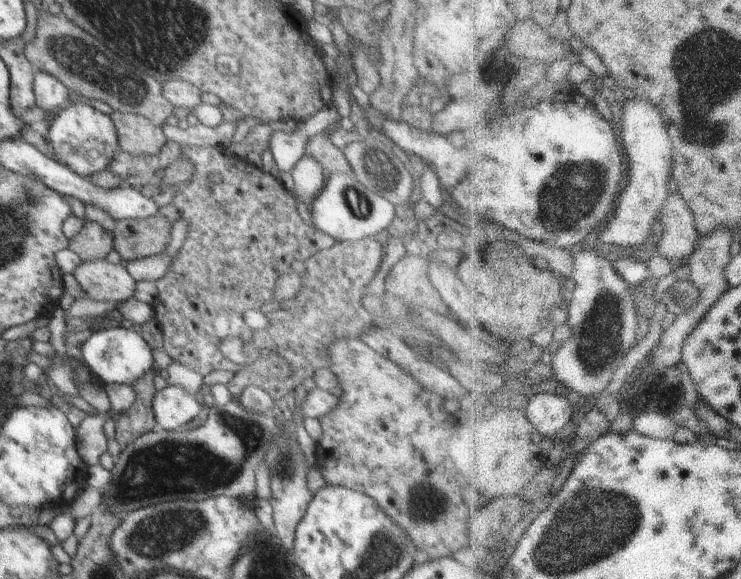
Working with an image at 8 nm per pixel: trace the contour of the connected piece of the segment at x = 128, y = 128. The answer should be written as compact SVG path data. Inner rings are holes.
M114 111L109 116L116 126L120 150L134 156L160 154L167 141L162 127L136 113Z

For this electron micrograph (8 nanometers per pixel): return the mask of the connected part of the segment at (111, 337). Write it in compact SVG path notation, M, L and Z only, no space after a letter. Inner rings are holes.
M109 323L93 329L90 338L82 344L80 353L83 364L89 367L97 382L103 384L117 382L131 385L155 366L152 350L139 329L127 324L118 326Z

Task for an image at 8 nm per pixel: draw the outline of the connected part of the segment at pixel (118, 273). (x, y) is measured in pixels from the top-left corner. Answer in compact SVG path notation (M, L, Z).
M106 259L82 261L73 275L85 292L84 297L92 300L122 303L132 298L136 290L136 280L124 263L113 264Z

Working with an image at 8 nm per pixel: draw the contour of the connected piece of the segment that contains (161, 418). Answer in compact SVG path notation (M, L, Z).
M168 385L157 391L153 398L152 421L168 431L180 430L204 410L194 396L182 386Z

